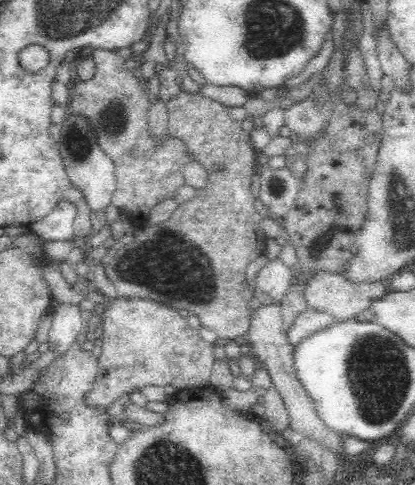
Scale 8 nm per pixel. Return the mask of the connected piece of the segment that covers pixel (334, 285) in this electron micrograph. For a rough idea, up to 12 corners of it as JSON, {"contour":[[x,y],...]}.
{"contour":[[318,272],[308,306],[334,320],[364,314],[390,293],[387,283],[354,286]]}

